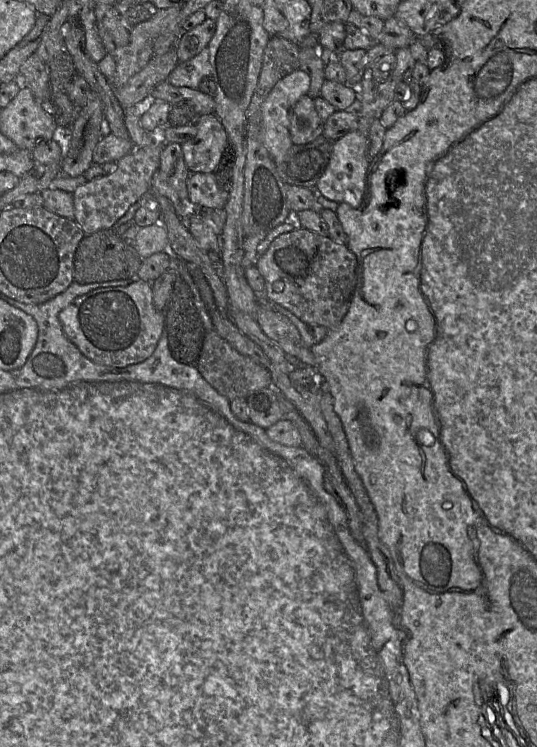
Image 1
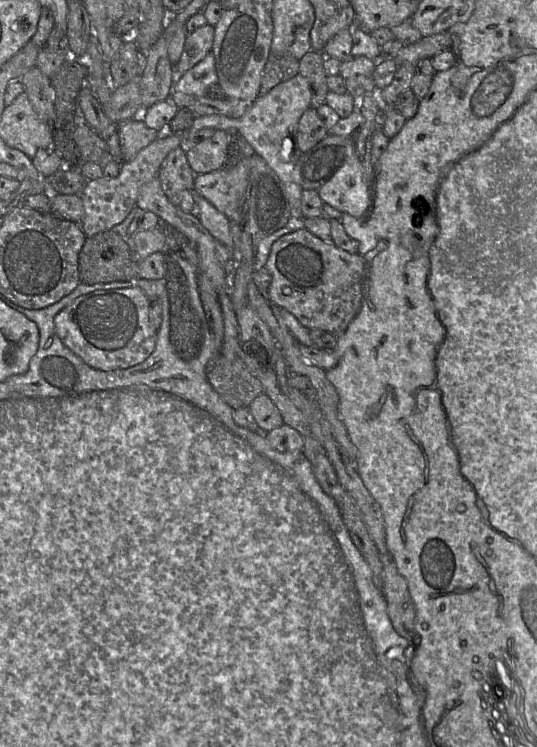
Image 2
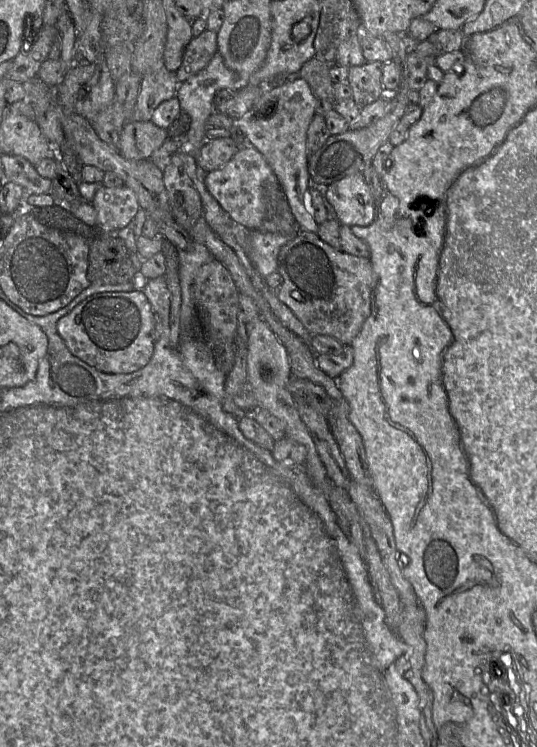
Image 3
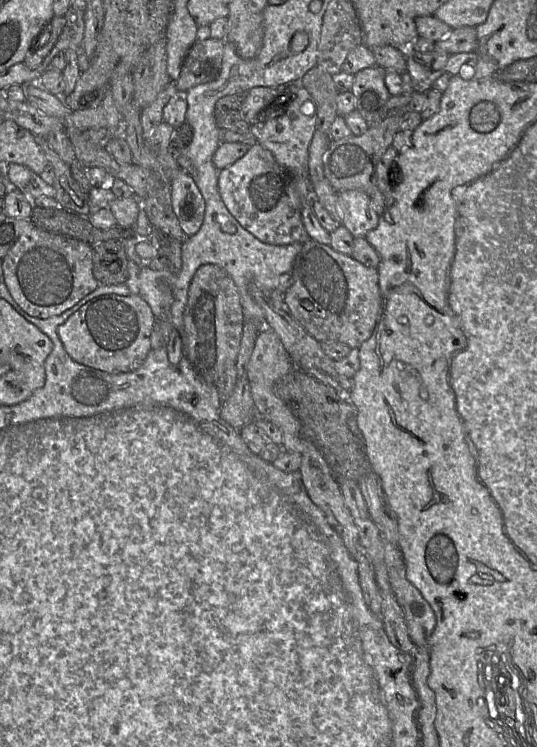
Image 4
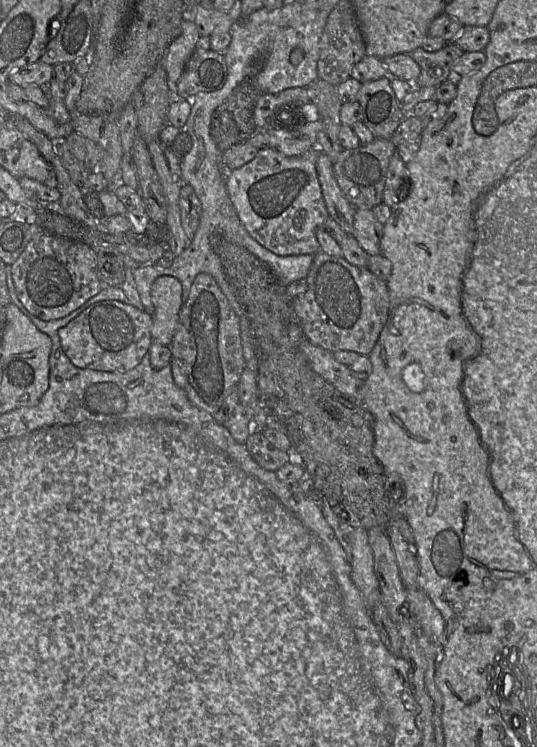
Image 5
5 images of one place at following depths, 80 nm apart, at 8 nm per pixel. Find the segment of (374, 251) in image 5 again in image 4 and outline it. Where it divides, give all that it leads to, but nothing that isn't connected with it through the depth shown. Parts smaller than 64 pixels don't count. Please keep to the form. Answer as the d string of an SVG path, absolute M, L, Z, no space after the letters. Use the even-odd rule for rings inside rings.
M348 190L339 193L339 208L342 214L342 225L356 238L375 229L379 215L375 211L368 193L360 190Z

